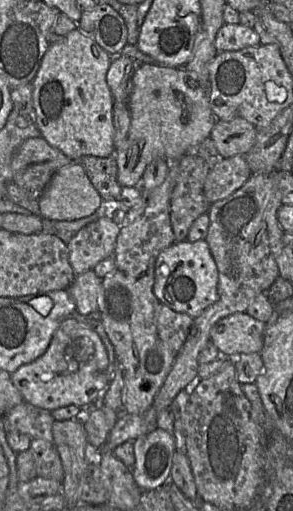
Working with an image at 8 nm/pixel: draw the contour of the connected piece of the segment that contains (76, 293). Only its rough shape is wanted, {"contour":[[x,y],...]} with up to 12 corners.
{"contour":[[93,269],[68,287],[76,311],[98,311],[102,278]]}

